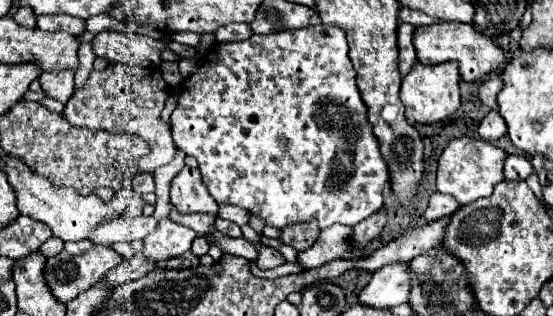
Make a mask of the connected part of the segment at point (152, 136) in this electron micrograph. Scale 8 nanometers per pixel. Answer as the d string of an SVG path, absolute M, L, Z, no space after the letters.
M108 65L104 71L92 71L88 83L76 91L64 107L64 117L70 125L86 129L104 129L108 133L136 133L148 143L150 153L140 157L136 169L142 173L154 173L158 167L174 161L176 147L172 143L170 127L160 119L160 111L166 101L166 81L160 67L136 67L136 65Z

